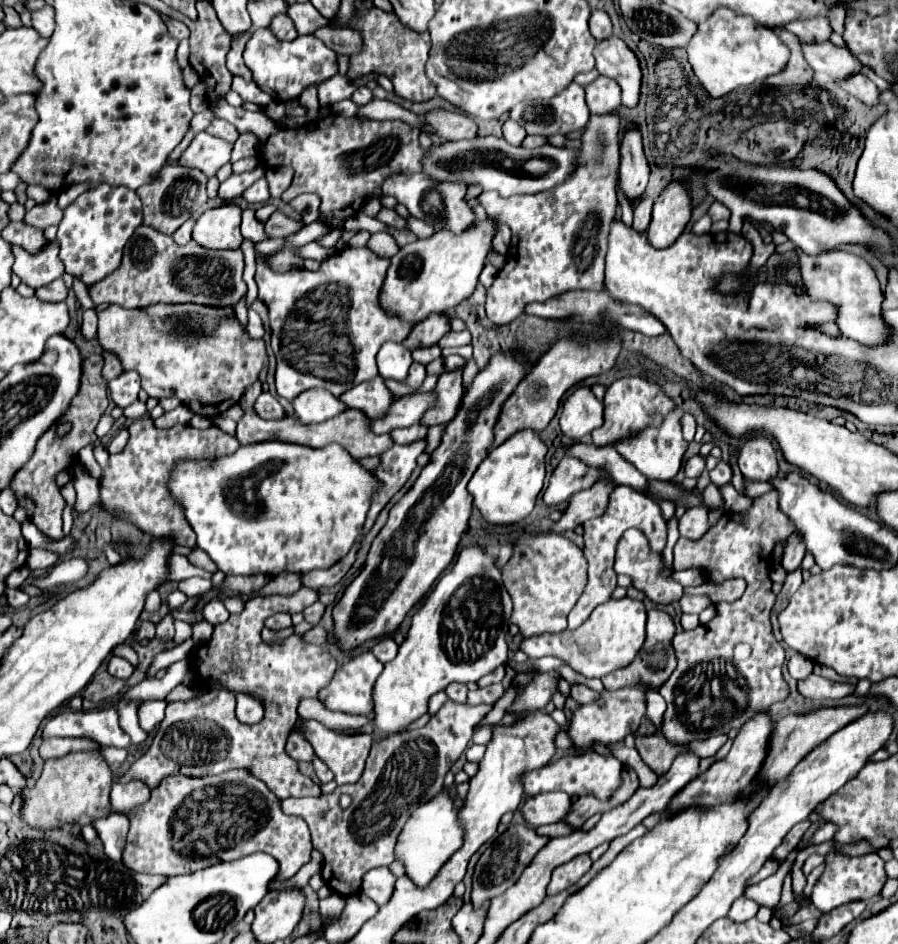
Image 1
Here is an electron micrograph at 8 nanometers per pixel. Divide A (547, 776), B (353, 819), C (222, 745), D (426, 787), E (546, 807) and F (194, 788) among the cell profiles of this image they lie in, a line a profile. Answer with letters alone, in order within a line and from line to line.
A
B D
C
E
F

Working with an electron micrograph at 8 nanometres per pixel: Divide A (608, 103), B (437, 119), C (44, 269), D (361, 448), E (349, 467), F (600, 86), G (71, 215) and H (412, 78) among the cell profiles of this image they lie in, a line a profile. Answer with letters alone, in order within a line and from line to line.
A F
B
C
D
E
G
H

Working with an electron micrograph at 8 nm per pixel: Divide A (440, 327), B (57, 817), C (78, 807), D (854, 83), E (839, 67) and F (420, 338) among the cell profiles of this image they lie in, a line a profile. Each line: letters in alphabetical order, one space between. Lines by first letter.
A F
B C
D
E

